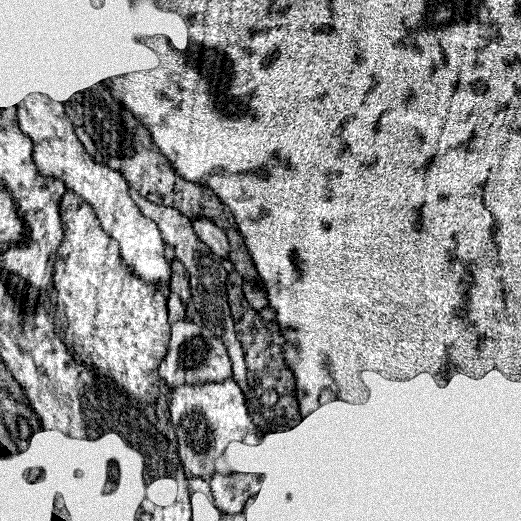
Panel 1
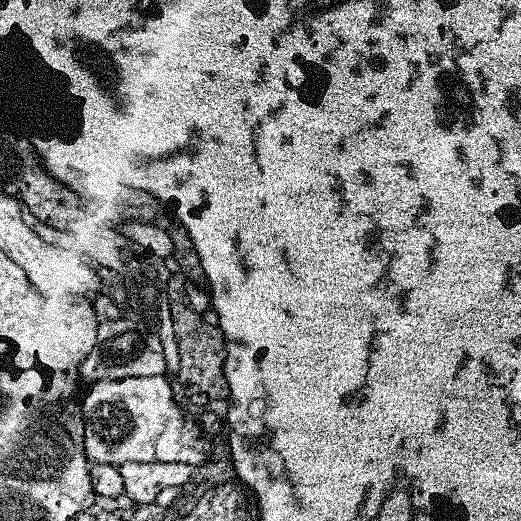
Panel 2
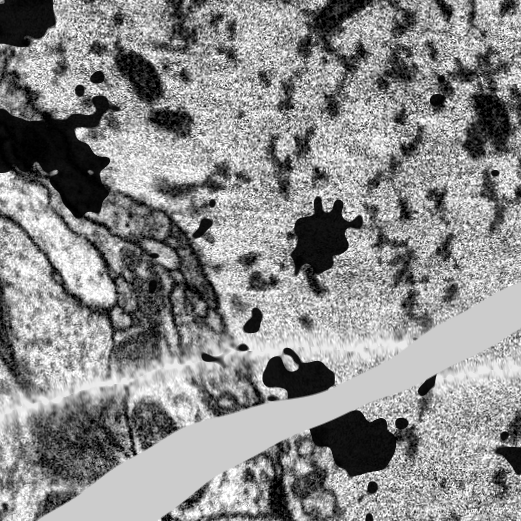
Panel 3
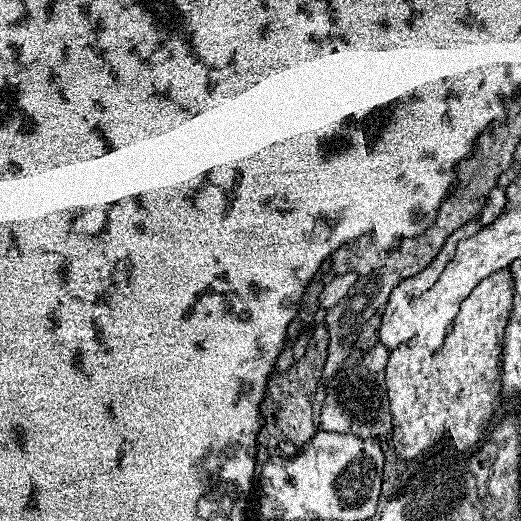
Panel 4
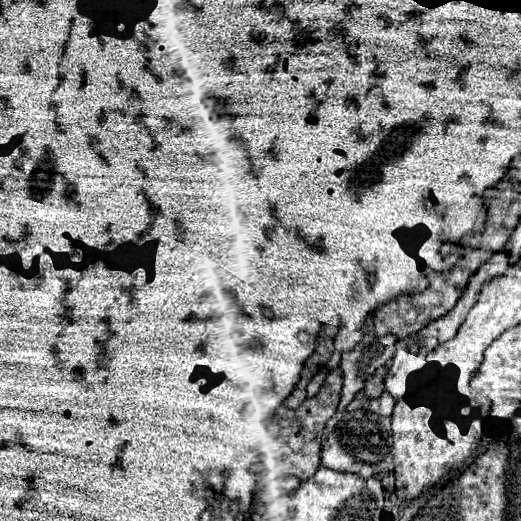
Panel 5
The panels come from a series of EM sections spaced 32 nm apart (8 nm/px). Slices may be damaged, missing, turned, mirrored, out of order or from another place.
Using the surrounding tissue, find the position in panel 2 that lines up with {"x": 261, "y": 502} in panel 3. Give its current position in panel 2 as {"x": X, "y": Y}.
{"x": 207, "y": 454}

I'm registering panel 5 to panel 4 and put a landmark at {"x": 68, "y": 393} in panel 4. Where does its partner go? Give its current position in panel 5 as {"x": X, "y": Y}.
{"x": 68, "y": 400}

